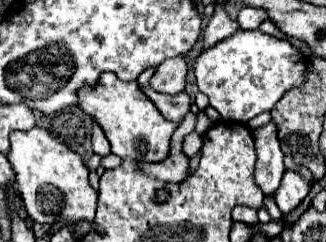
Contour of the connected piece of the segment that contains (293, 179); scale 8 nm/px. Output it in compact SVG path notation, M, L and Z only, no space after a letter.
M286 170L282 176L282 182L278 190L274 192L274 200L282 214L288 214L294 210L310 192L310 184L296 172L296 170Z

